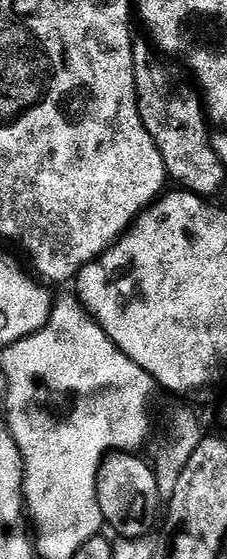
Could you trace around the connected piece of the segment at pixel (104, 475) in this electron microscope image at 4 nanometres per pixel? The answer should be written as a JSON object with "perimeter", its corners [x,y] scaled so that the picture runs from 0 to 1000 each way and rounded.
{"perimeter":[[[520,809],[480,812],[458,825],[441,828],[441,839],[423,850],[423,900],[432,903],[436,921],[515,952],[520,961],[559,962],[568,968],[604,968],[639,957],[670,937],[670,928],[687,923],[687,894],[705,887],[696,862],[687,860],[674,839],[617,825],[621,818],[559,809]]]}

